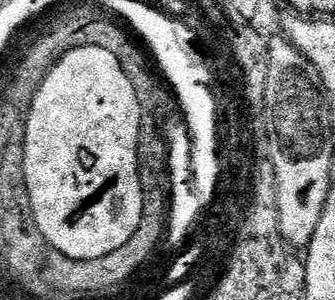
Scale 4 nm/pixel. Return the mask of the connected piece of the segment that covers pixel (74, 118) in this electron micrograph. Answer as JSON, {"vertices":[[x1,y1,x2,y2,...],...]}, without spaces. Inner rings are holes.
{"vertices":[[83,43,82,48,74,48,71,52,63,51,50,68,50,73,43,80,39,92,35,94,34,101,28,112,25,113,26,130,21,133,24,150,24,170,30,176,30,196,32,198,32,211,38,212,38,224,62,252,70,252,70,256,78,256,81,260,85,256,98,256,112,254,120,249,136,233,143,211,143,197,137,158,137,138,140,137,141,110,140,102,136,98,136,90,132,90,132,82,128,82,128,74,124,74,120,62,114,54,102,49,94,43]]}

